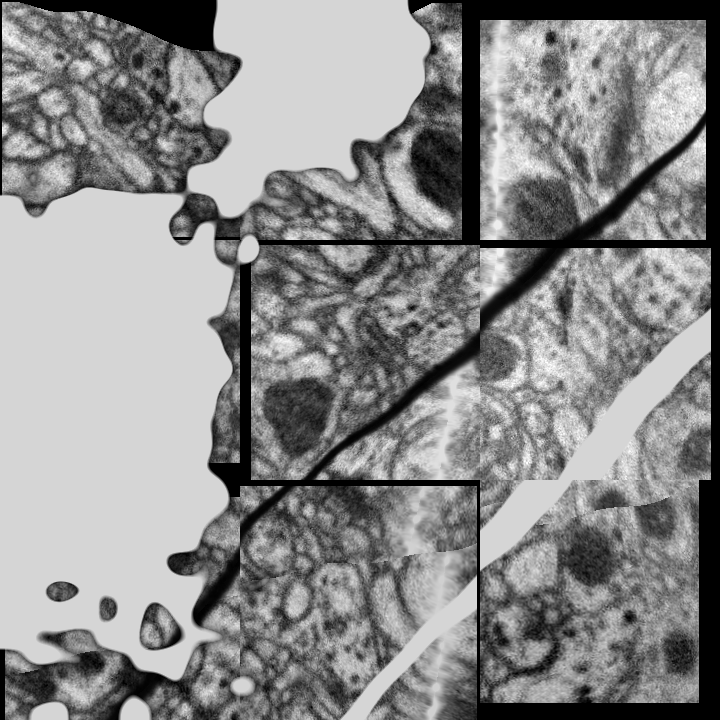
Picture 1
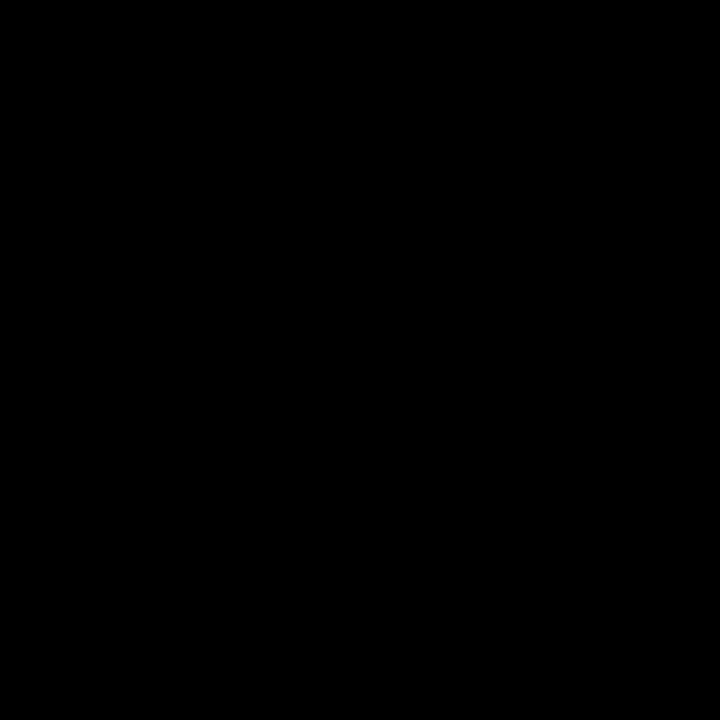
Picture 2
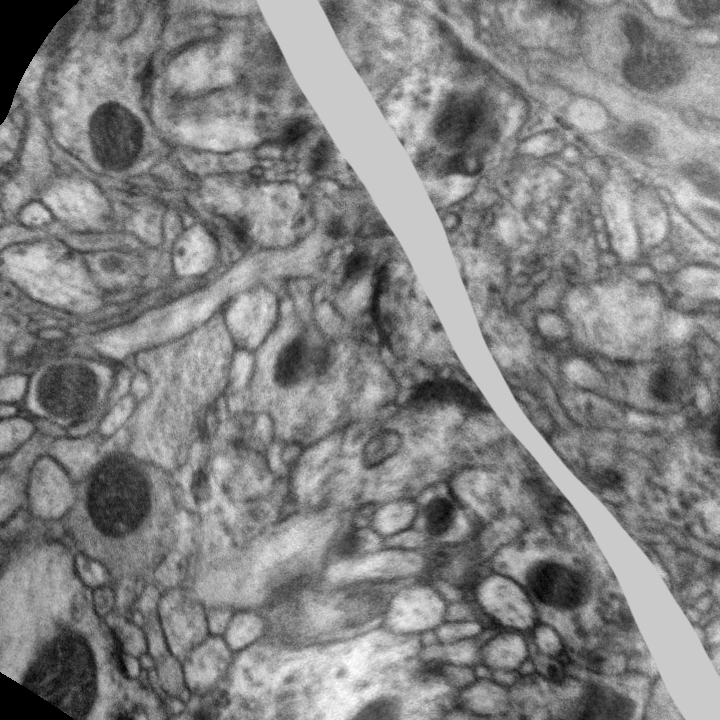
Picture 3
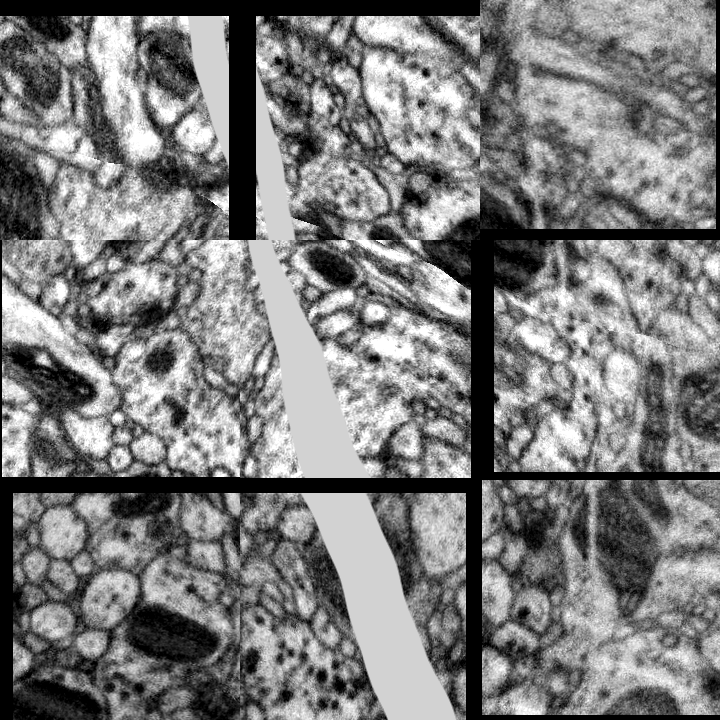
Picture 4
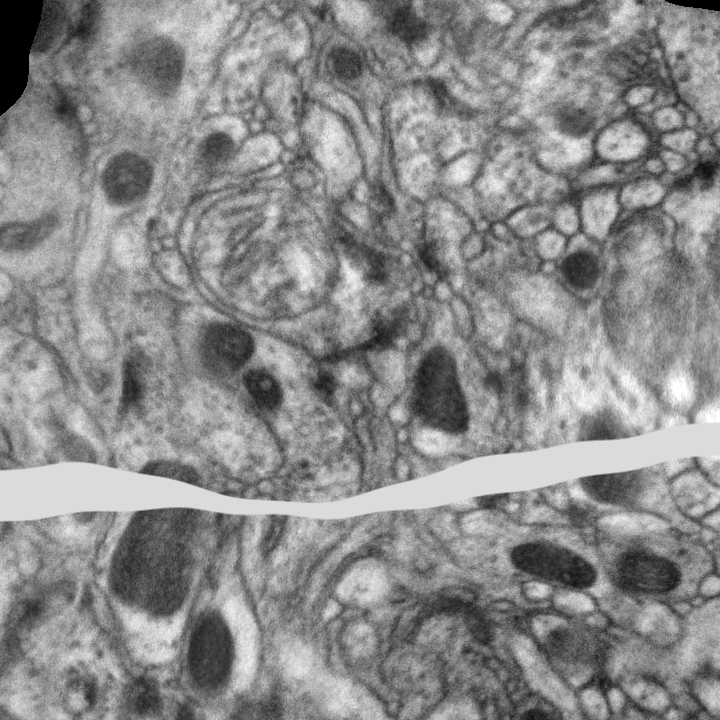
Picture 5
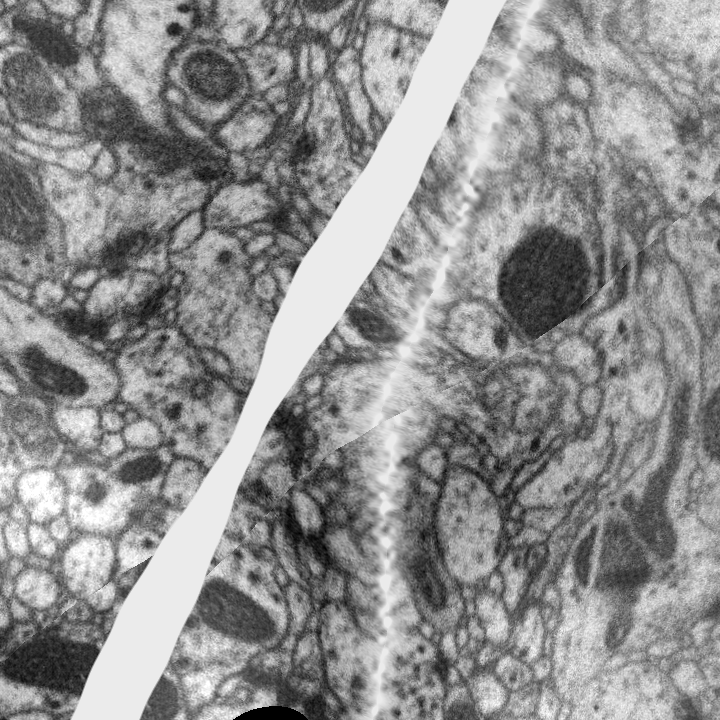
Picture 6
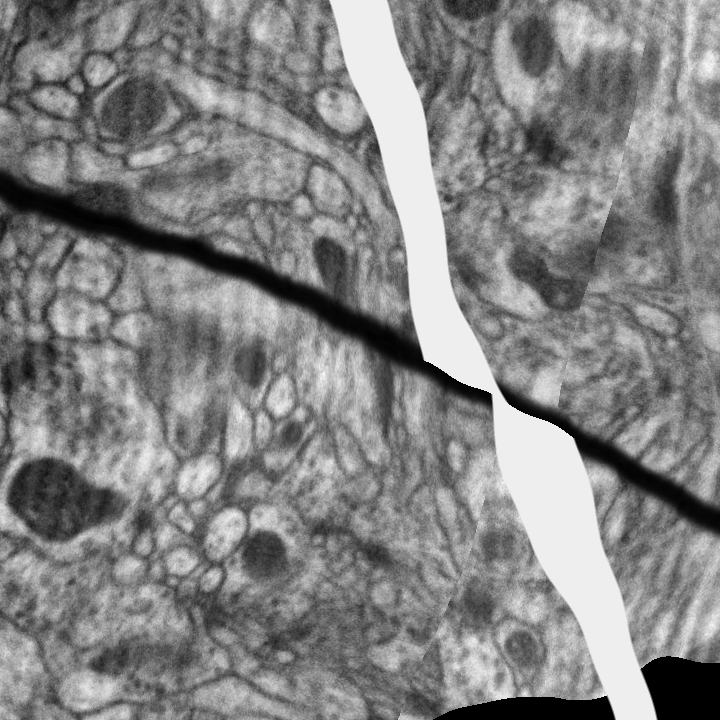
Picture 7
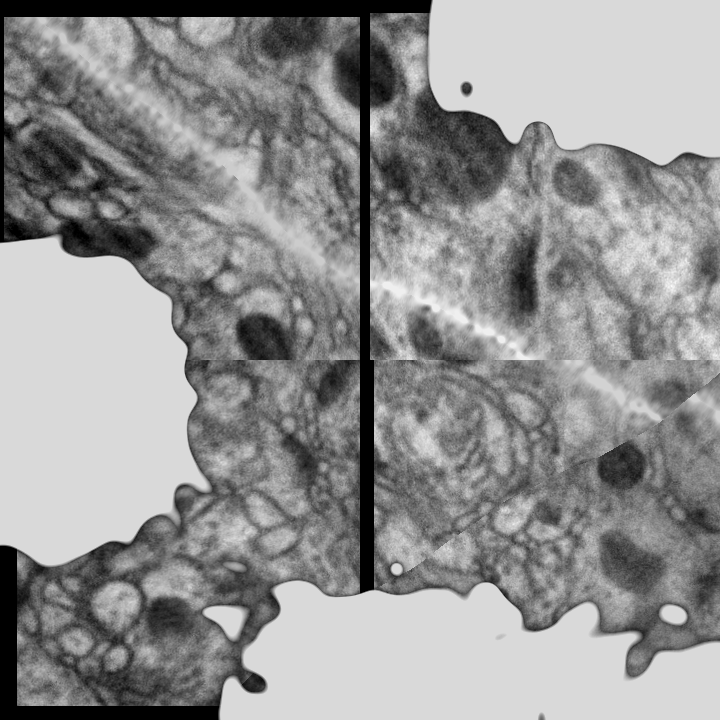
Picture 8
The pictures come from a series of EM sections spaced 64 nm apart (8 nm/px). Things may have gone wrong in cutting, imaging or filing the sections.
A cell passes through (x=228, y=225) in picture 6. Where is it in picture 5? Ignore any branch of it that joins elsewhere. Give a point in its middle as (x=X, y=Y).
(x=444, y=523)

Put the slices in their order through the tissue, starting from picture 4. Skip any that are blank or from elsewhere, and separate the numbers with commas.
4, 6, 3, 7, 8, 5, 1

